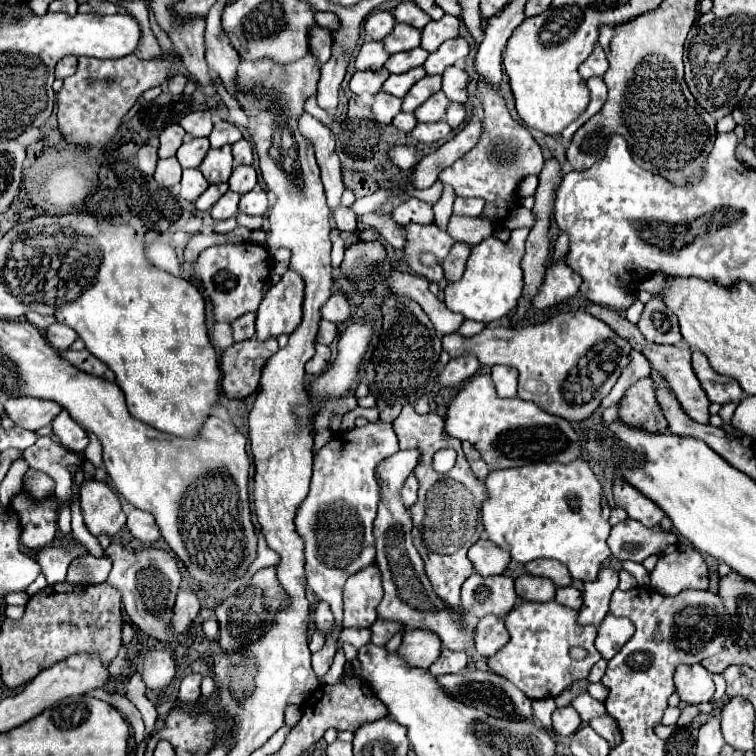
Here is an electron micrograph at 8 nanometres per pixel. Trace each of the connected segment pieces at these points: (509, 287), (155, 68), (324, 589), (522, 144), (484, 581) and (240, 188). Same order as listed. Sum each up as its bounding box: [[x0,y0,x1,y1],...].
[[444,228,530,322],[58,54,170,150],[296,422,398,678],[440,78,544,226],[462,574,516,618],[228,166,256,194]]

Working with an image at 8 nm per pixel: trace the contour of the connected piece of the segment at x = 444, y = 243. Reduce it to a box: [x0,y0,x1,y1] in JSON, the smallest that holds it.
[402,224,454,282]

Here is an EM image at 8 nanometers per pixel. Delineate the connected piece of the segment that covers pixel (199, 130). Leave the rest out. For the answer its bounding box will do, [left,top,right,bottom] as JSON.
[180,110,212,136]

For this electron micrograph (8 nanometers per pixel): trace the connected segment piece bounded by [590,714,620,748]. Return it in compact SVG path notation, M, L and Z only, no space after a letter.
M610 714L600 716L600 718L594 718L590 722L590 726L596 730L596 734L600 734L610 744L610 748L614 748L616 744L620 744L620 730L618 730L616 720L612 720Z

